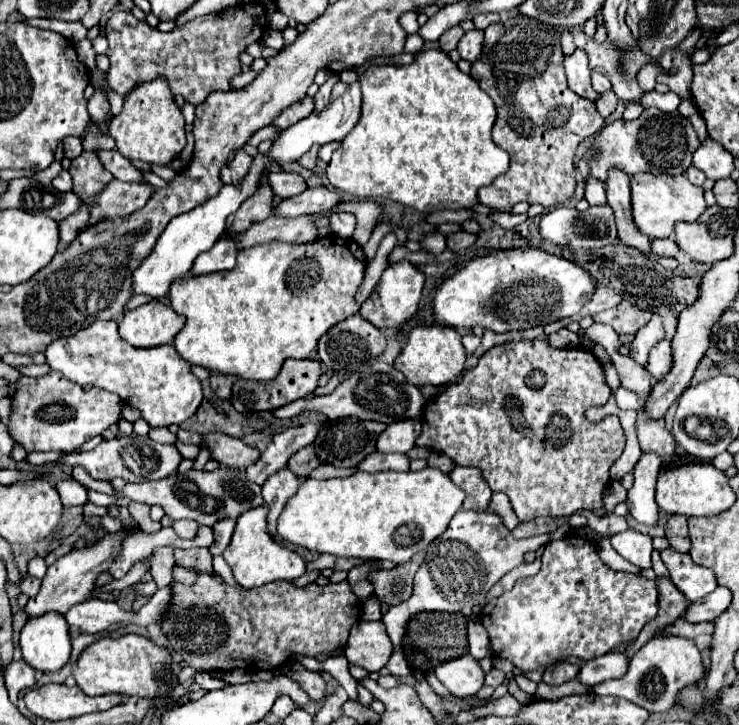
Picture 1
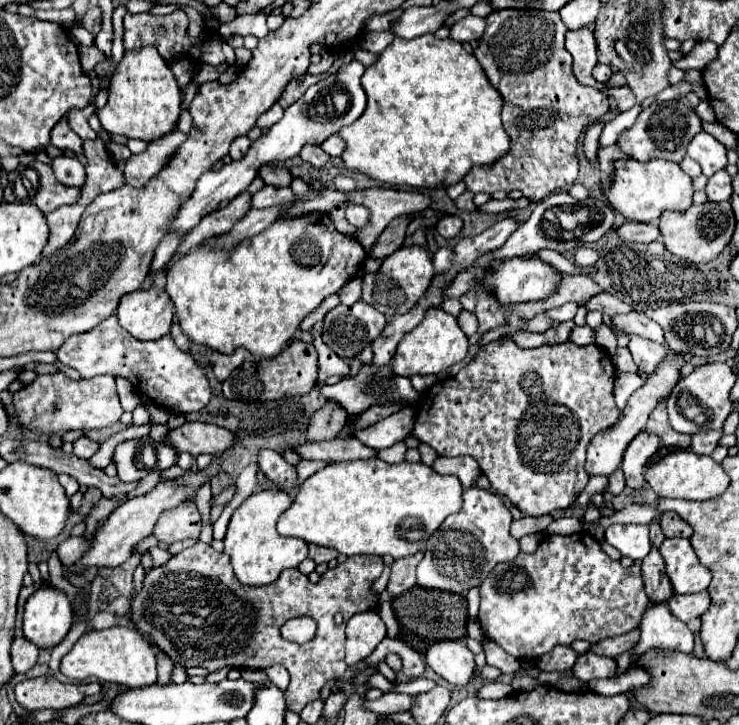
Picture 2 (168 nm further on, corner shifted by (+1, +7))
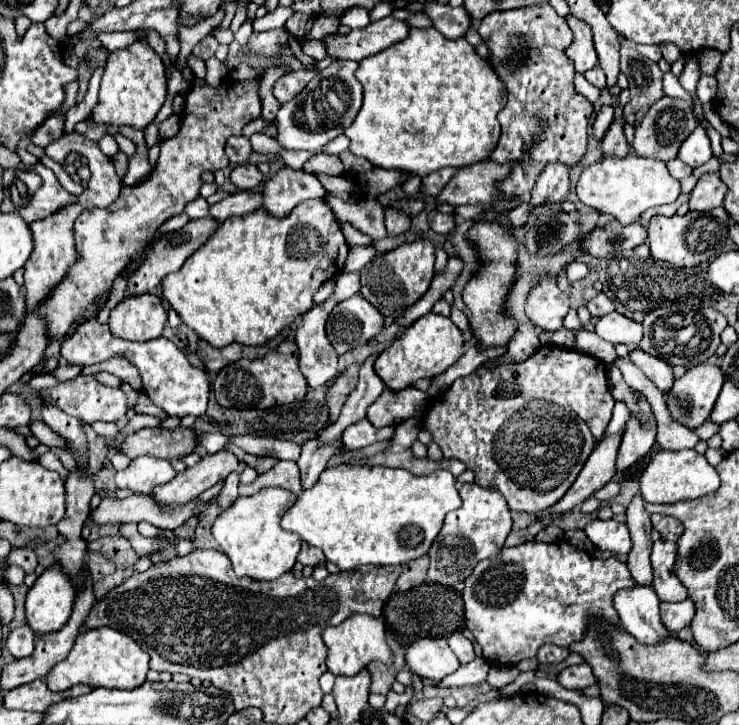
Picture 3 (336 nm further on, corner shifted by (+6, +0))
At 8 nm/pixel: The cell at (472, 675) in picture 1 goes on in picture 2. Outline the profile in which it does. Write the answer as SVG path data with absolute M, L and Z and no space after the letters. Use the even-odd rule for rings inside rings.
M437 641L427 649L425 659L439 677L455 687L465 687L475 675L473 653L463 641Z

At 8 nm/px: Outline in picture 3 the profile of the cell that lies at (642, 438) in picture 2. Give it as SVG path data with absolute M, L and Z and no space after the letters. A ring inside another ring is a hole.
M608 368L608 392L612 394L614 402L624 402L630 410L630 418L624 424L622 442L618 448L618 472L632 466L640 460L652 444L656 442L656 418L652 414L650 404L646 398L638 396L622 378L618 368Z

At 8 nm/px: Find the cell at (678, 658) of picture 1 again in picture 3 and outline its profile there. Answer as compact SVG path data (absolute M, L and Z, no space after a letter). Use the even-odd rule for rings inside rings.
M652 586L622 588L614 594L614 608L622 628L642 644L654 644L670 636L660 622L658 604L660 600Z

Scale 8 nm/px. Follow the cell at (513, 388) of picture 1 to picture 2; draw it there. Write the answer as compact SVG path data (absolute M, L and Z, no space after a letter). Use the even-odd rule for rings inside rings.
M505 337L499 341L493 341L485 347L479 349L479 353L475 355L475 359L461 369L455 377L449 377L441 383L437 383L433 389L429 389L429 393L425 393L419 403L417 403L417 421L415 421L415 429L413 435L421 441L431 445L439 455L443 457L457 457L457 455L469 455L473 457L483 475L489 479L491 489L509 497L509 501L523 513L523 515L549 515L551 511L557 509L567 509L575 503L575 499L579 497L579 493L585 489L587 481L589 481L589 473L585 471L585 449L591 441L591 437L603 429L609 429L615 425L615 421L621 417L619 407L613 401L613 381L615 381L615 367L611 365L611 357L597 345L585 345L579 347L573 341L565 341L559 345L541 345L535 349L523 349L519 347L513 339Z

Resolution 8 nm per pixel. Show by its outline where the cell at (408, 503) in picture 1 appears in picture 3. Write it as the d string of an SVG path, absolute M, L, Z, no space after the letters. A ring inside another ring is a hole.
M342 464L324 470L318 484L298 496L294 506L282 516L282 528L300 534L304 542L320 548L326 560L336 564L340 570L354 570L364 564L394 566L424 556L438 536L444 516L460 506L462 500L456 488L456 478L448 470L438 470L428 476L414 476L404 468Z

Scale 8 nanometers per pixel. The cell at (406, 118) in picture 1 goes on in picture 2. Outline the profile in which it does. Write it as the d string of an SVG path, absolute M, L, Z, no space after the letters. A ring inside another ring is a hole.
M421 35L421 37L415 37L415 39L401 39L401 37L395 37L395 41L379 55L377 63L371 65L369 69L365 69L363 77L361 77L361 85L365 89L365 95L367 95L367 109L365 113L351 125L351 127L343 127L339 131L339 135L343 137L345 141L345 149L341 153L341 159L343 159L343 167L351 173L361 173L361 175L367 175L367 177L373 177L381 183L387 183L387 185L393 185L393 187L401 187L401 185L409 185L413 189L423 189L423 187L435 187L435 185L453 185L453 183L459 183L475 165L483 165L483 167L489 167L493 163L497 163L501 157L507 155L509 151L509 137L501 125L501 107L503 107L503 99L501 95L491 87L491 83L487 81L481 65L477 63L477 59L467 53L459 43L455 43L453 39L437 39L435 35Z

